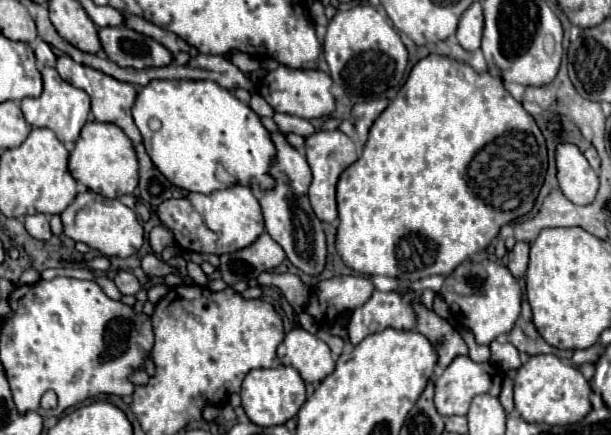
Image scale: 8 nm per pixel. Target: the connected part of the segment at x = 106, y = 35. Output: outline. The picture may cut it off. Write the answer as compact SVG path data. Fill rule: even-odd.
M103 27L99 29L101 45L111 61L119 67L147 69L147 67L165 67L173 63L173 55L161 43L129 29L121 27Z

